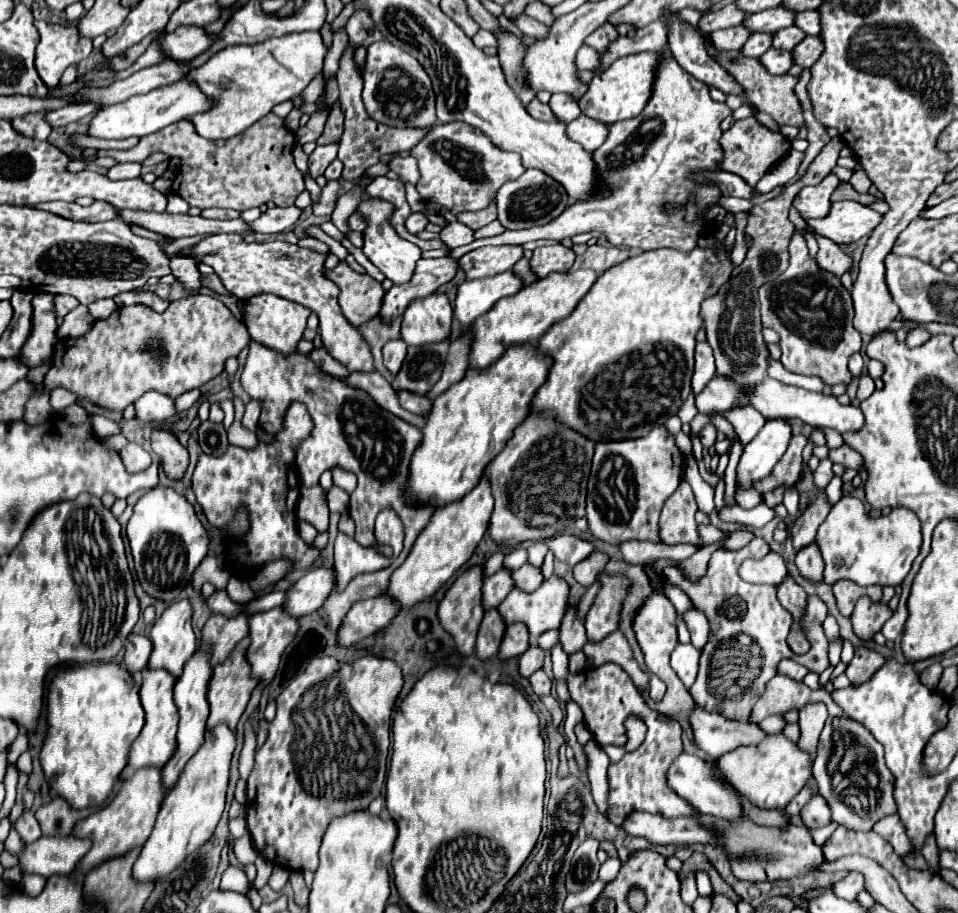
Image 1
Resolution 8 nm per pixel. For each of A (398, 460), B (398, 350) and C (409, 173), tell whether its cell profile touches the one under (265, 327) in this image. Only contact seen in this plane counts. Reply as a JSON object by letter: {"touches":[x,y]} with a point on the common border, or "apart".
{"A":{"touches":[269,347]},"B":"apart","C":"apart"}

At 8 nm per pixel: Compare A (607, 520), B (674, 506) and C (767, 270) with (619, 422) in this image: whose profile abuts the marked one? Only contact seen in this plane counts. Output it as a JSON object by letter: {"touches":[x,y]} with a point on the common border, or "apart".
{"A":{"touches":[630,438]},"B":"apart","C":{"touches":[711,296]}}

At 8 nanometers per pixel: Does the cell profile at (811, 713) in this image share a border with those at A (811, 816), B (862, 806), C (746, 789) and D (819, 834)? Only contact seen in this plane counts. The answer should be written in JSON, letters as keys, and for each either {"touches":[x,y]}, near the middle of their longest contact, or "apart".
{"A":"apart","B":{"touches":[818,737]},"C":{"touches":[804,750]},"D":"apart"}

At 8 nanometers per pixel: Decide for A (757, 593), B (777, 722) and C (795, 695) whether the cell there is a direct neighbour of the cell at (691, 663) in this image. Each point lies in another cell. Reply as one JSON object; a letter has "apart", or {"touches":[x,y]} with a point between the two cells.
{"A":{"touches":[698,669]},"B":"apart","C":"apart"}

